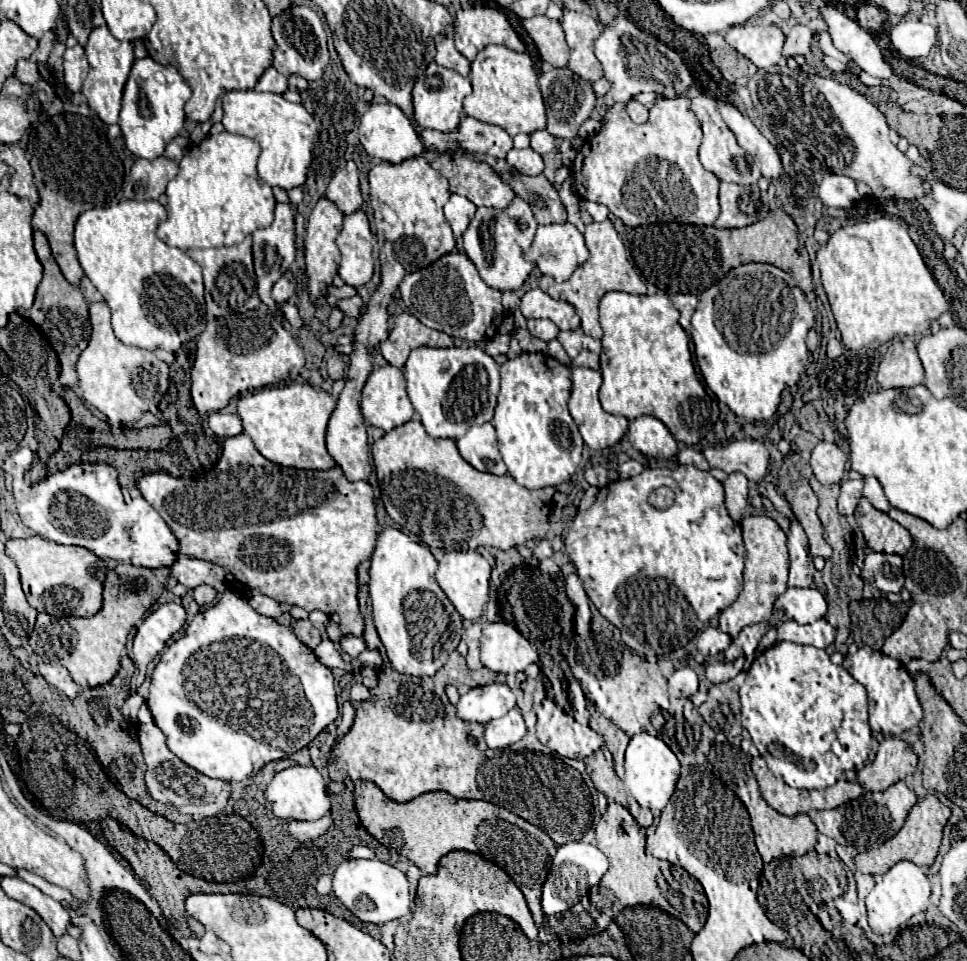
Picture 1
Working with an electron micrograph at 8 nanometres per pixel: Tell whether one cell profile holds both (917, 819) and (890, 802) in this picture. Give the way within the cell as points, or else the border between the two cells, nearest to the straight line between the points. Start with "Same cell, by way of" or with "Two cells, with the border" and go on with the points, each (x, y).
Two cells, with the border (856, 853), (878, 848), (886, 841), (892, 839), (904, 826), (908, 813), (919, 800)

